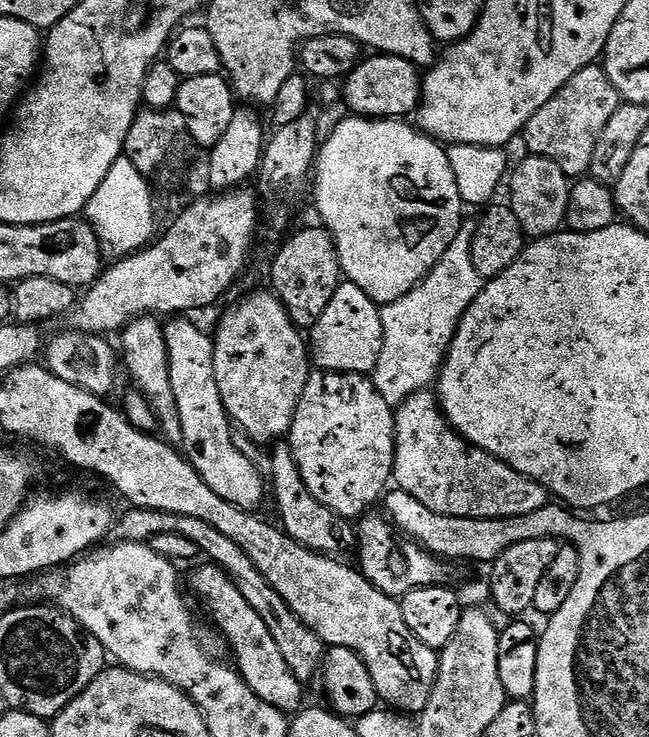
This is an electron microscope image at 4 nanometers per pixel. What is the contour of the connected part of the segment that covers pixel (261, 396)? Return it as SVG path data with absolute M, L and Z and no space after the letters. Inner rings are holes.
M271 290L265 292L252 292L245 300L240 300L224 317L220 320L220 325L214 331L214 378L218 382L218 394L222 394L222 406L226 410L228 419L232 421L237 429L240 428L256 444L268 444L272 446L281 438L287 437L288 432L292 429L294 414L298 410L298 402L306 390L306 382L310 375L310 348L306 343L301 329L297 328L296 323L290 318L288 307L276 297L276 293Z

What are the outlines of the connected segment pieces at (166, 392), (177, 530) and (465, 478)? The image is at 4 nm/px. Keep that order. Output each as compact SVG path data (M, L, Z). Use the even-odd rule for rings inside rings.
M155 315L138 316L125 324L119 337L122 349L122 364L128 367L132 375L135 391L145 396L156 415L156 422L163 439L169 442L183 441L180 415L174 402L174 392L170 386L168 370L168 353L164 351L164 324ZM124 336L124 337L123 337ZM124 347L124 352L123 348ZM164 431L164 432L163 432Z
M129 507L127 511L128 513L121 520L119 517L113 523L110 533L113 541L121 544L143 544L151 542L154 537L162 534L190 538L190 542L194 542L197 553L218 565L240 587L242 598L246 598L246 602L250 602L250 606L254 606L254 610L258 610L258 618L262 618L262 622L266 622L270 634L274 638L274 642L278 642L278 650L282 650L282 658L286 658L286 666L290 666L294 678L298 678L298 682L305 686L311 686L315 680L317 683L321 679L326 651L324 641L320 640L318 634L314 634L314 630L310 630L292 613L292 608L286 606L282 594L278 594L278 590L274 590L274 586L270 586L270 582L266 582L266 578L262 578L258 566L254 566L254 562L250 562L250 558L238 546L238 542L234 542L234 538L226 538L226 534L214 530L214 526L201 522L199 518L175 516L166 514L162 510L146 510L145 508Z
M435 391L416 392L399 404L394 415L396 453L392 475L395 487L430 510L458 518L500 519L531 514L550 502L548 489L459 436L440 411Z

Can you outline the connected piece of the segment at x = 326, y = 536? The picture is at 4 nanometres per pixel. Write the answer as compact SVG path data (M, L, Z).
M277 443L271 452L270 496L272 492L273 498L276 499L276 508L280 511L278 524L282 531L290 538L294 538L294 542L306 546L312 552L320 552L323 556L340 558L345 555L343 552L348 552L351 548L353 551L358 540L353 525L351 528L348 525L351 523L345 517L337 516L329 508L322 506L322 502L318 502L318 498L314 498L314 494L306 490L306 482L302 482L302 474L298 470L298 464L294 462L291 444Z

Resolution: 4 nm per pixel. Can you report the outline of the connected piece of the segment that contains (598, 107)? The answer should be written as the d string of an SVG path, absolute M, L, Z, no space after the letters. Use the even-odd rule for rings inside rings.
M599 63L591 64L589 68L578 70L578 74L574 74L542 110L532 115L523 130L522 141L531 155L554 162L569 178L587 177L594 146L621 103L620 91L612 85L603 67Z

